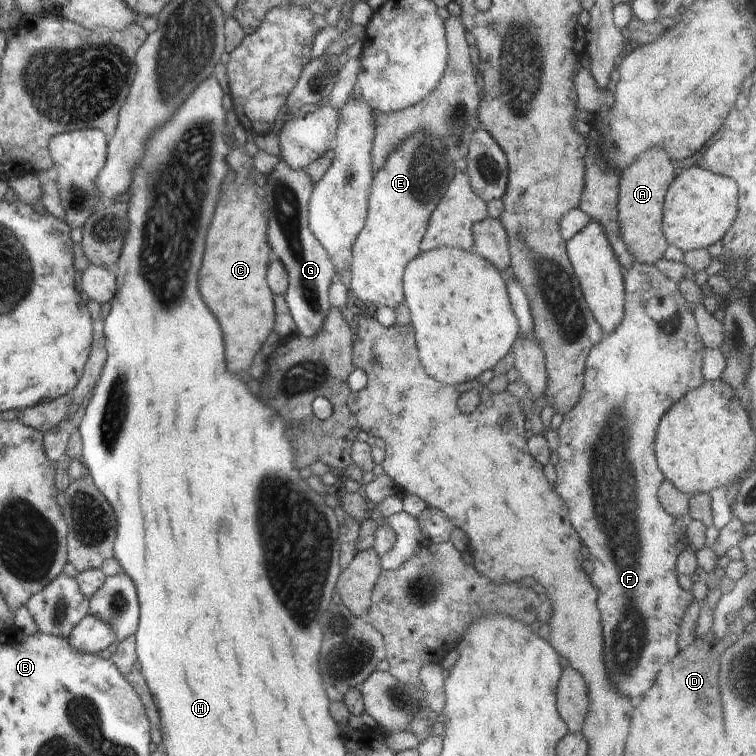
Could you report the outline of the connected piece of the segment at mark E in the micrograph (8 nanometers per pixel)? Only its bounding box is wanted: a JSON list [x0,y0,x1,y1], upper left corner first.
[349,131,456,309]

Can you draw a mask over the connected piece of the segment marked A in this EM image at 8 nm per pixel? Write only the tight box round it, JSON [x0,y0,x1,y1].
[617,146,678,265]

